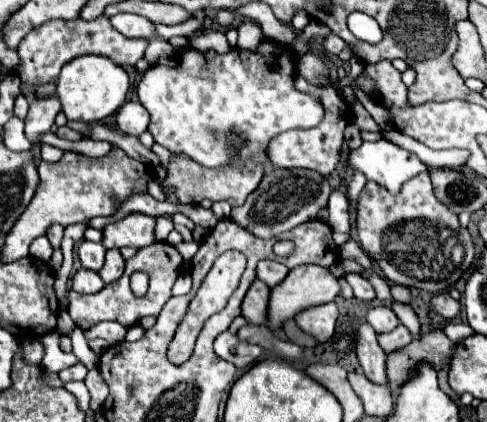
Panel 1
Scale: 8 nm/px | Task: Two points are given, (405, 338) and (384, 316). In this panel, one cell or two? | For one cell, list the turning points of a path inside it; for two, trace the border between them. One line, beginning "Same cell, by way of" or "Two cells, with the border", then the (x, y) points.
Two cells, with the border (377, 334), (389, 333), (390, 331), (396, 329), (398, 325), (401, 324)

